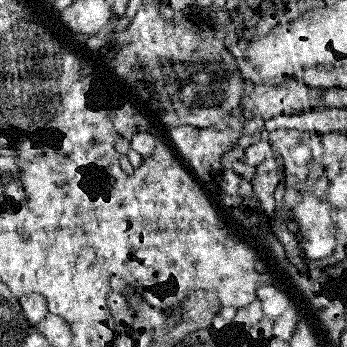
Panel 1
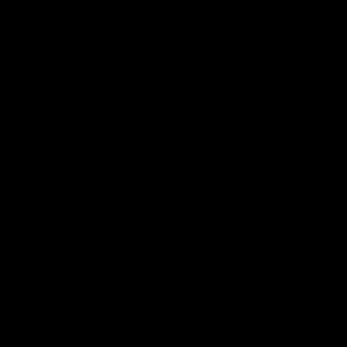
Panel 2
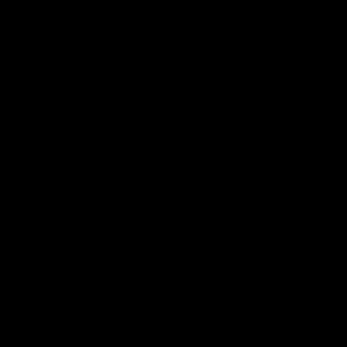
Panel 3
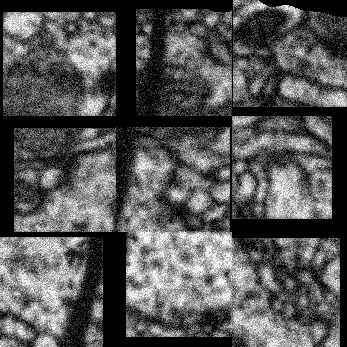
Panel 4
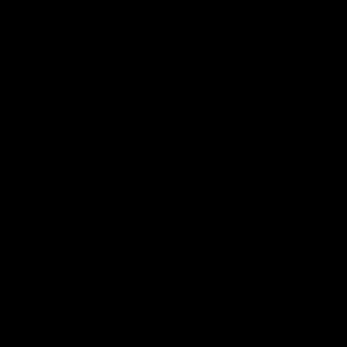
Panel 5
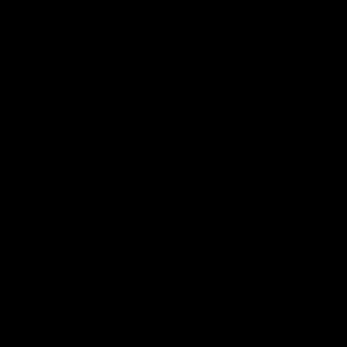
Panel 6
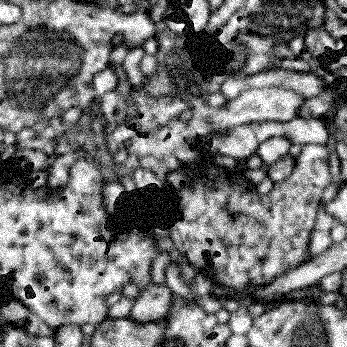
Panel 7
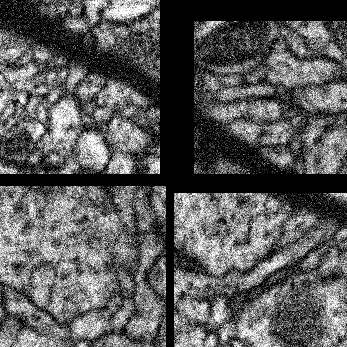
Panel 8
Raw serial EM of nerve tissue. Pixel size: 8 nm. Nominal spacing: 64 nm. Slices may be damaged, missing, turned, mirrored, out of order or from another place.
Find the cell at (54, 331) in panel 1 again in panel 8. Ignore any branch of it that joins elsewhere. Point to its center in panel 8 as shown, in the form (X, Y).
(94, 325)

